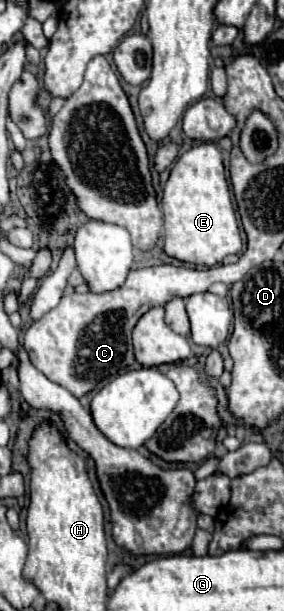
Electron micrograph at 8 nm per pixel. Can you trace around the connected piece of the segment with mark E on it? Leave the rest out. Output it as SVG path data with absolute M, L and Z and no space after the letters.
M215 142L195 145L178 158L164 186L162 212L166 228L164 252L172 258L188 264L214 266L228 254L238 254L242 250L242 236L224 174L224 162Z

